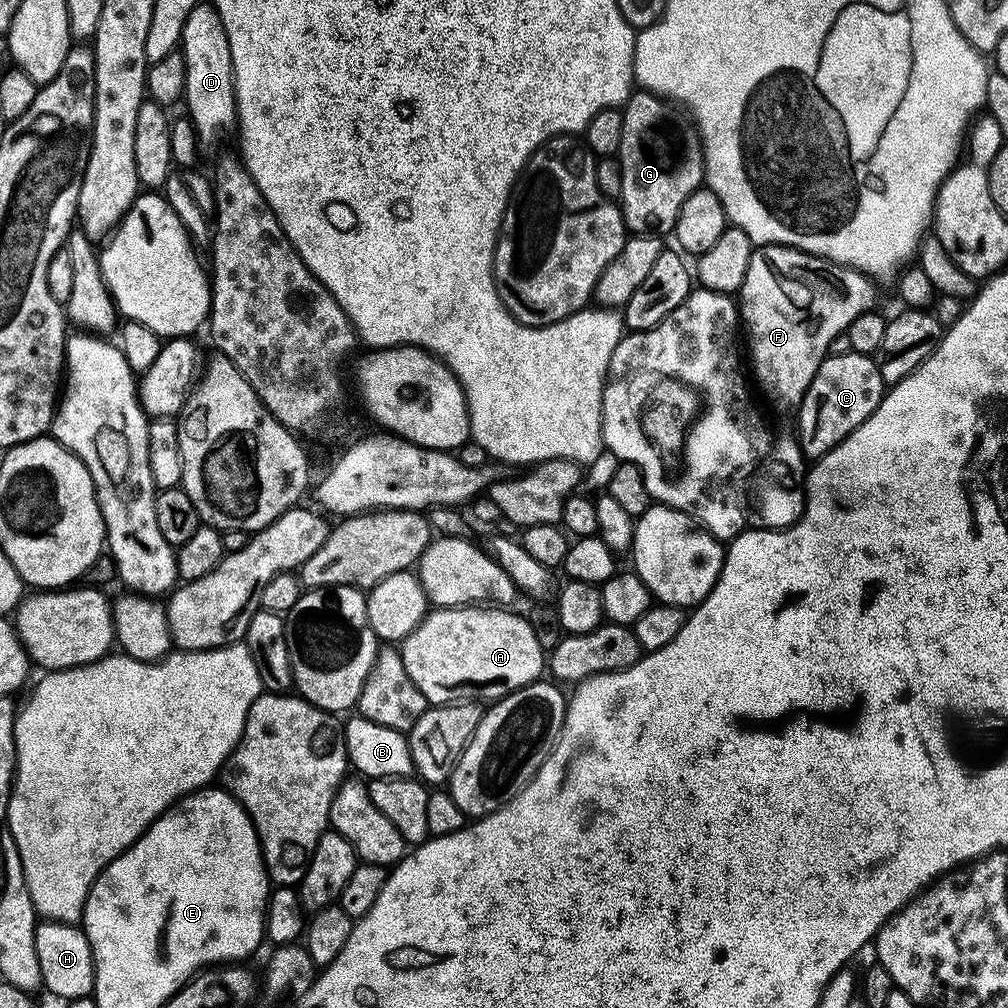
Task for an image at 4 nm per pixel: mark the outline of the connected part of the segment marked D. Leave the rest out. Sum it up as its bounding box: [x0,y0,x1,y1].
[180,2,238,144]

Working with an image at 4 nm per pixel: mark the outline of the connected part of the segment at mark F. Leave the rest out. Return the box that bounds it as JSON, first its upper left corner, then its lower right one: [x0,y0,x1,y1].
[738,244,880,413]

